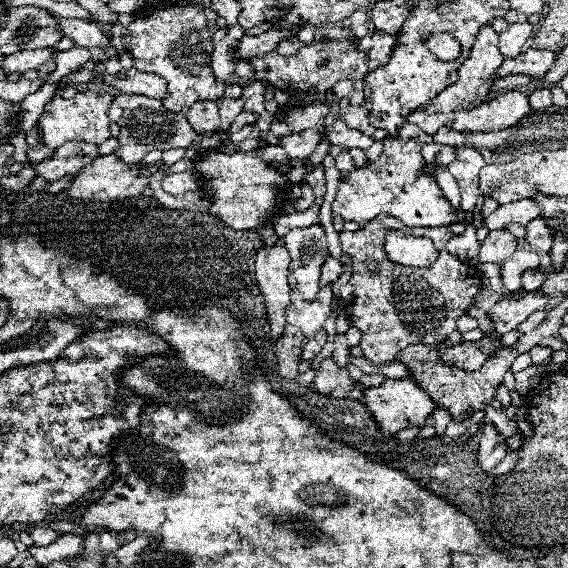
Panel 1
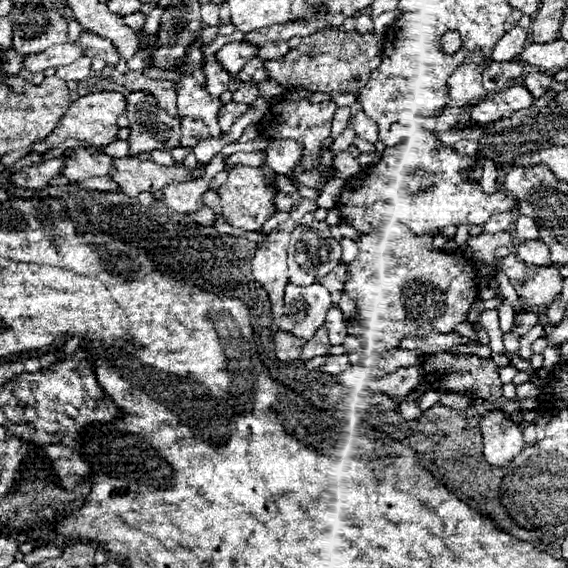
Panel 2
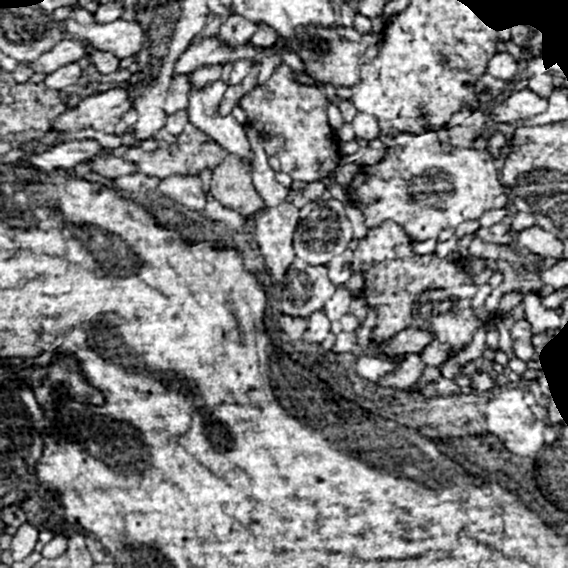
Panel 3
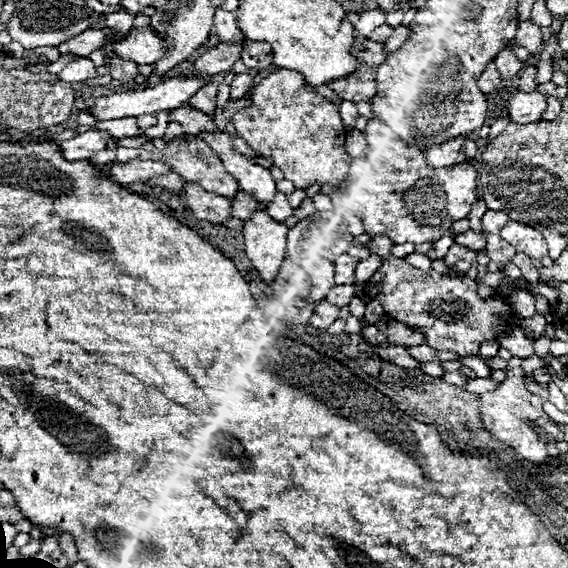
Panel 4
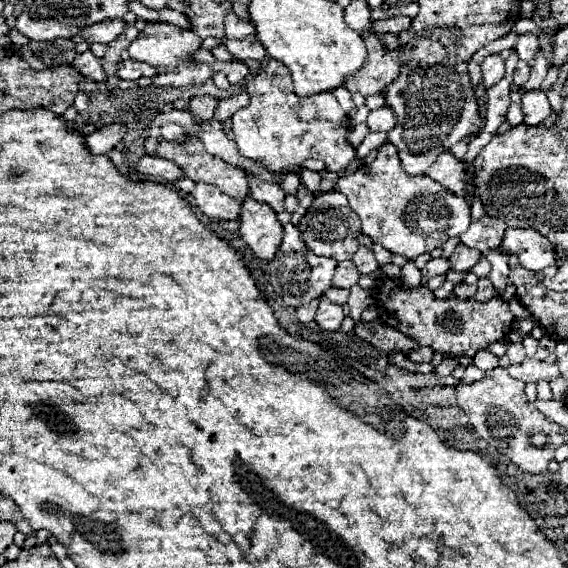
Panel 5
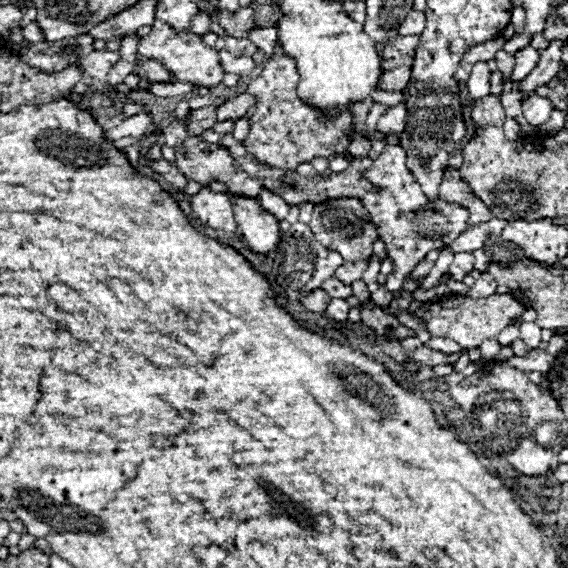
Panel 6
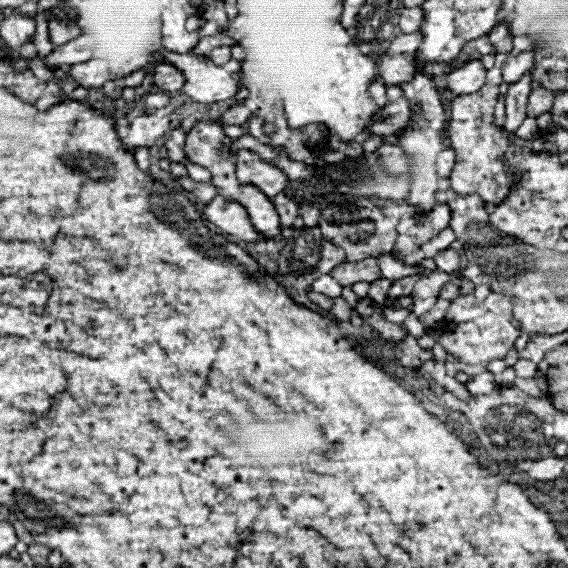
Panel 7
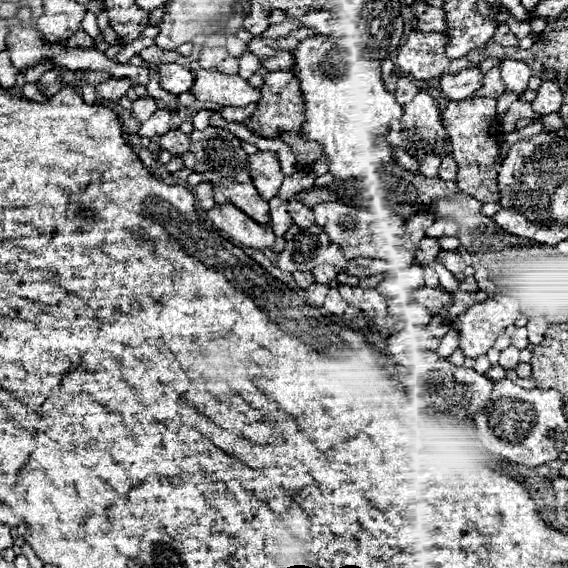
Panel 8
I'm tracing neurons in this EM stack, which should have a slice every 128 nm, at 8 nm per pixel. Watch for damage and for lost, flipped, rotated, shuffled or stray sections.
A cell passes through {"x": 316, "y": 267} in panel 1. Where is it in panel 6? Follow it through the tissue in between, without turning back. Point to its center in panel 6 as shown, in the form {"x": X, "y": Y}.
{"x": 343, "y": 225}

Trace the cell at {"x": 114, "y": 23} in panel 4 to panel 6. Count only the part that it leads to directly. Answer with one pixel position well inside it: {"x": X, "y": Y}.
{"x": 124, "y": 68}

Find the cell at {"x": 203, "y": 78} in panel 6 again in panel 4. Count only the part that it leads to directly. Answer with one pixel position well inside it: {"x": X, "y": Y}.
{"x": 143, "y": 46}

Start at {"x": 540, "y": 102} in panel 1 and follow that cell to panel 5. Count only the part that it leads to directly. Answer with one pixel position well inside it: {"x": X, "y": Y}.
{"x": 521, "y": 74}

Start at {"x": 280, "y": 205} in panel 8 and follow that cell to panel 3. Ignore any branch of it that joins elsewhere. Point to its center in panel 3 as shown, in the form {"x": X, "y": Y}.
{"x": 204, "y": 104}

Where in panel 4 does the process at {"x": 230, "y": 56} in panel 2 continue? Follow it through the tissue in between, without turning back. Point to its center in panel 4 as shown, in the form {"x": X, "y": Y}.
{"x": 173, "y": 93}

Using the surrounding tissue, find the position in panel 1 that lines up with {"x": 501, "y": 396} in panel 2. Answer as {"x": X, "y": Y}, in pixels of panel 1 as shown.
{"x": 500, "y": 401}

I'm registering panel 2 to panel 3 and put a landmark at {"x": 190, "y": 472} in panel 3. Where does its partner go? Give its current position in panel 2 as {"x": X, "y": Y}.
{"x": 187, "y": 480}

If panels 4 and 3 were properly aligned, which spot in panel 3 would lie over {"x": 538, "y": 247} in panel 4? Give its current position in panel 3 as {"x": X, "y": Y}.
{"x": 552, "y": 246}

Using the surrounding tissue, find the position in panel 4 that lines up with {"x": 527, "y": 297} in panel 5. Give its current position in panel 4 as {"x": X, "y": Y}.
{"x": 528, "y": 290}

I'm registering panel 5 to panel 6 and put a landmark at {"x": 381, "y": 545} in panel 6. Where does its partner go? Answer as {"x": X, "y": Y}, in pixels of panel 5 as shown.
{"x": 387, "y": 547}

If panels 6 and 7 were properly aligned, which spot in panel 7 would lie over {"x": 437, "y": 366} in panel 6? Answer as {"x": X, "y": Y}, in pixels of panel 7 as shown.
{"x": 441, "y": 380}

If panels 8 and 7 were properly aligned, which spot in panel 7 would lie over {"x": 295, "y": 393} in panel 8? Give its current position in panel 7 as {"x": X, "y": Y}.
{"x": 302, "y": 392}

